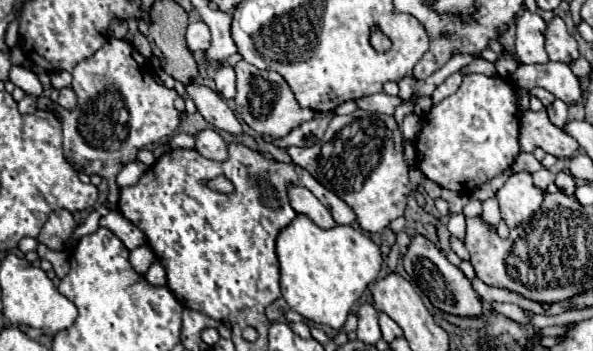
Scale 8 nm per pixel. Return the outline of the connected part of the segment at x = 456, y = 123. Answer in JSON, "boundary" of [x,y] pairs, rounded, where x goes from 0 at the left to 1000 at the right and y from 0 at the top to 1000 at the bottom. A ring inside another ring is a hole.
{"boundary":[[[786,214],[776,254],[735,293],[725,322],[712,339],[712,373],[702,385],[702,459],[705,481],[735,527],[769,544],[769,550],[796,550],[823,510],[847,493],[853,476],[863,470],[867,447],[874,442],[874,379],[877,379],[877,339],[874,305],[867,293],[867,248],[850,231],[847,219],[820,219],[820,214]]]}

